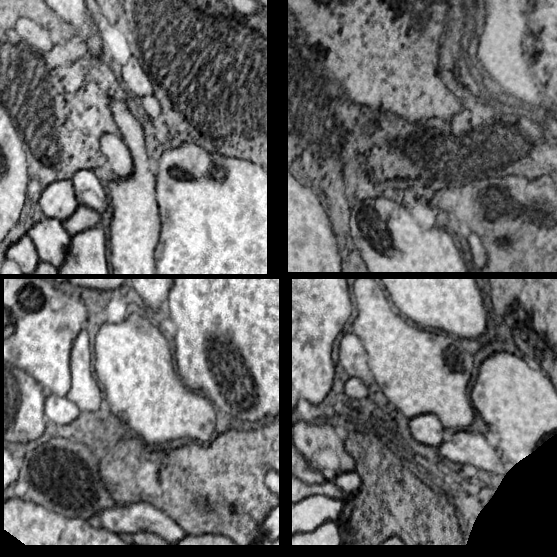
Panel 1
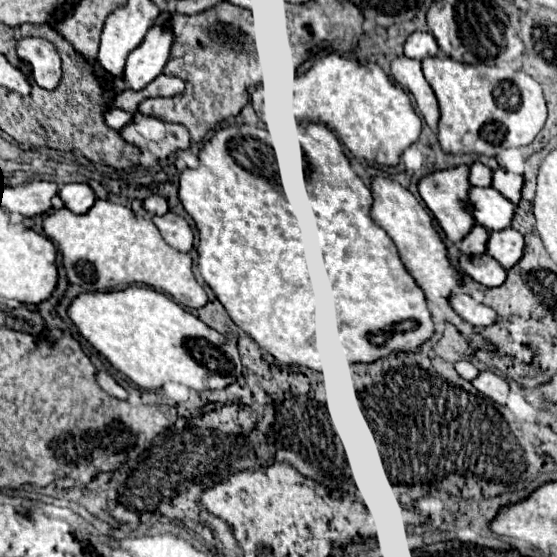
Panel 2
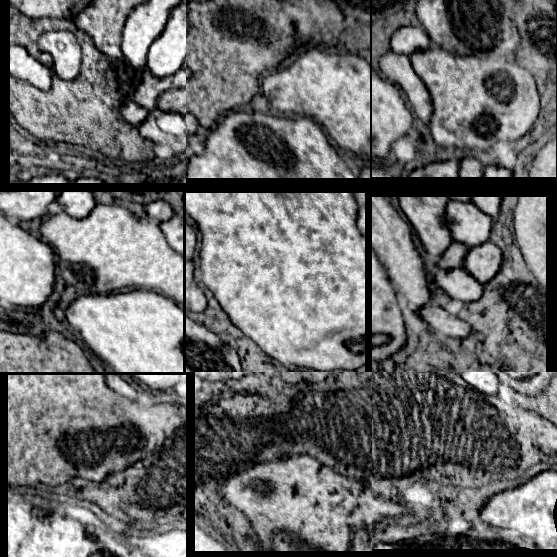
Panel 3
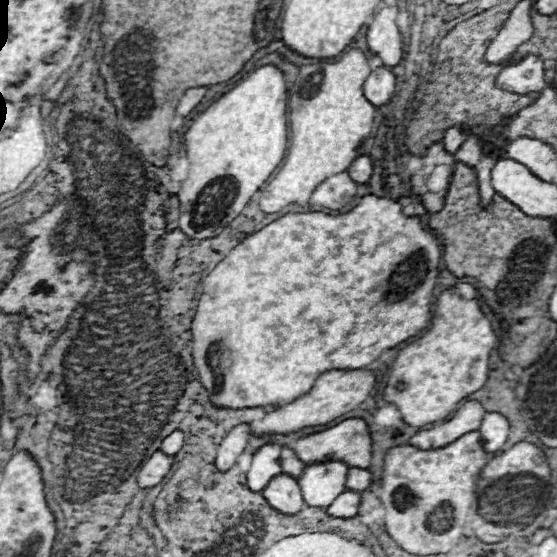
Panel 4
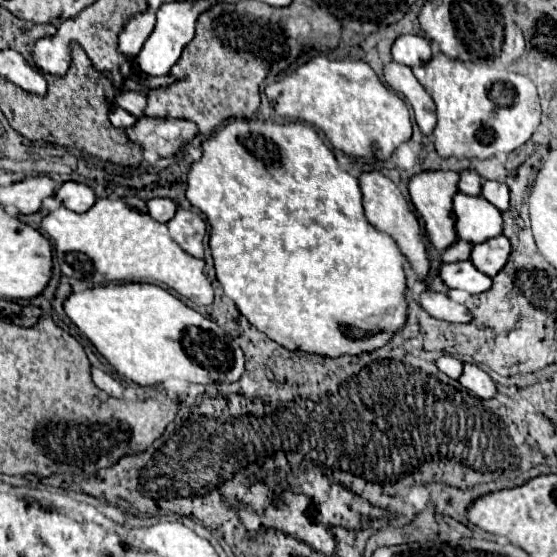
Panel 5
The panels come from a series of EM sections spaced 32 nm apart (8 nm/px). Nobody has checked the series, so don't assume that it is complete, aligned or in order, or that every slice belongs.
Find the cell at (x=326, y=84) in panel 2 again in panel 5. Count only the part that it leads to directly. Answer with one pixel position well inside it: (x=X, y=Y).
(x=345, y=99)

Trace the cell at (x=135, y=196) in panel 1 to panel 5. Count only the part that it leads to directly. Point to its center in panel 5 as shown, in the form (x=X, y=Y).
(x=384, y=205)

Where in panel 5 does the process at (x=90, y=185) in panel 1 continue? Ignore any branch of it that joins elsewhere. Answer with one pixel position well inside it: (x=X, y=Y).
(x=461, y=276)

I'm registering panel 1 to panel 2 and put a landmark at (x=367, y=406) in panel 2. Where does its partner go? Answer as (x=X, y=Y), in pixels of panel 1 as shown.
(x=260, y=122)

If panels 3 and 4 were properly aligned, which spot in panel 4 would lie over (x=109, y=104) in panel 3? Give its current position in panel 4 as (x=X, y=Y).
(x=466, y=117)

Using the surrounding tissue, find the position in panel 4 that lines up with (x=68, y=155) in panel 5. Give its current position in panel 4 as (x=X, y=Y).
(x=421, y=81)

